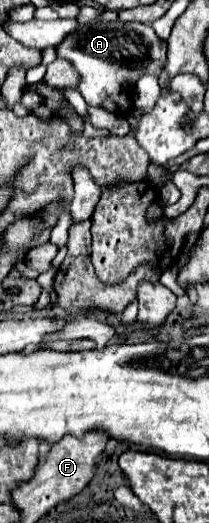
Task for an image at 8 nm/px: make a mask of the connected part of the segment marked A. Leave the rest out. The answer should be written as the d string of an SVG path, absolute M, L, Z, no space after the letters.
M94 19L68 33L62 43L56 45L56 55L74 65L76 73L80 75L76 87L86 103L102 105L106 95L114 91L124 93L126 87L134 87L142 75L150 73L158 77L166 65L166 41L162 41L146 23Z

